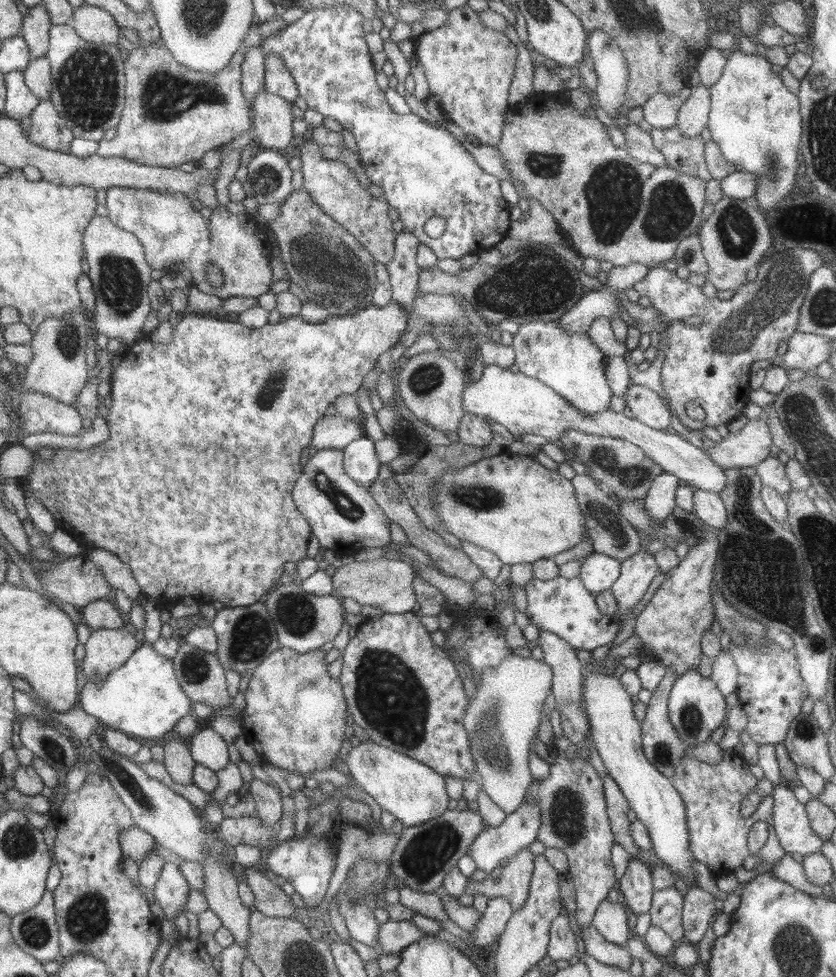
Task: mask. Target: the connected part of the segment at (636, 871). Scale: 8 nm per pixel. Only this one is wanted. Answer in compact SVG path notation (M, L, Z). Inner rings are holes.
M631 859L624 876L618 879L618 886L636 916L650 911L654 888L651 872L642 861Z

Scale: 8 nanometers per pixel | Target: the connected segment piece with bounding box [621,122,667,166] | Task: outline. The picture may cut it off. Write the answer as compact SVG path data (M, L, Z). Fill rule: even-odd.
M631 122L621 129L625 134L624 148L632 158L654 166L667 165L665 156L653 145L653 138L648 131L642 130L639 124Z

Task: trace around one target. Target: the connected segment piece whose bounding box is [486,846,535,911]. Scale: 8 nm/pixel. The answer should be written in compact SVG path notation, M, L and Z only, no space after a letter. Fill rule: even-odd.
M529 847L519 850L504 862L504 870L497 879L500 890L488 892L489 899L504 897L511 905L512 911L520 911L529 897L529 886L533 875L533 858Z

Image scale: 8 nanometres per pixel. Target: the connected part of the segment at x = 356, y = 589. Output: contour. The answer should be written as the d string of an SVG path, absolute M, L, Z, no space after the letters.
M382 556L372 561L361 562L355 557L350 559L348 565L336 569L336 573L331 578L333 590L338 593L338 597L352 598L361 605L369 604L385 613L404 614L416 606L416 595L412 588L416 580L415 573L404 558L386 560Z

